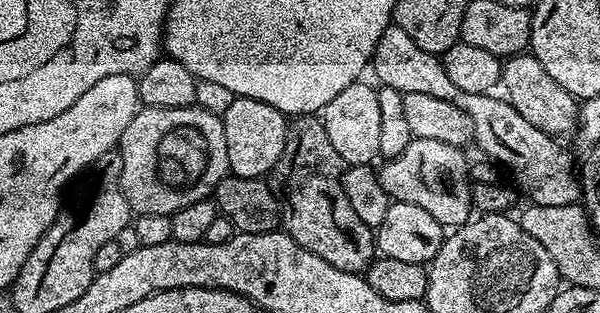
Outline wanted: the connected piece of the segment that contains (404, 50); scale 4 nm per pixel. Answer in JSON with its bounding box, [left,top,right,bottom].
[371,23,582,207]

